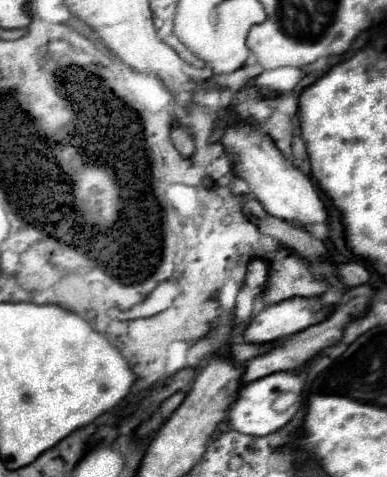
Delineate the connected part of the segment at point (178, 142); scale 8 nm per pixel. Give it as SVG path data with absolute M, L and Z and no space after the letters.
M180 124L178 128L172 130L172 142L174 142L174 146L178 148L178 152L182 156L192 156L194 140L192 140L192 136L190 136L190 132L188 132L188 128L184 124Z

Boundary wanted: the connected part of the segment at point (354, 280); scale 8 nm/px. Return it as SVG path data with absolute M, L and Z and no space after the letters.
M346 262L346 264L336 264L336 274L338 278L348 286L360 286L360 284L366 284L368 278L370 278L370 272L366 270L364 264L360 262Z

